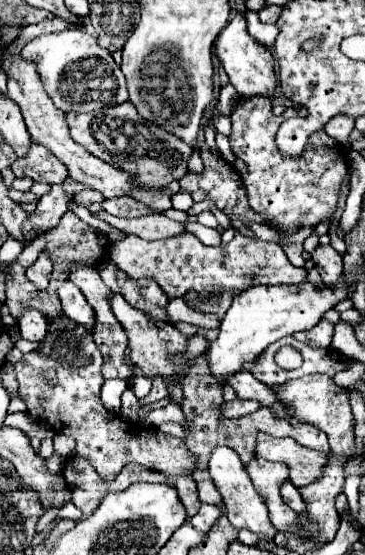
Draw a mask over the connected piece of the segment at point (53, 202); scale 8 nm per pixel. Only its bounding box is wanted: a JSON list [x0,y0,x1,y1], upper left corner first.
[28,183,72,233]

